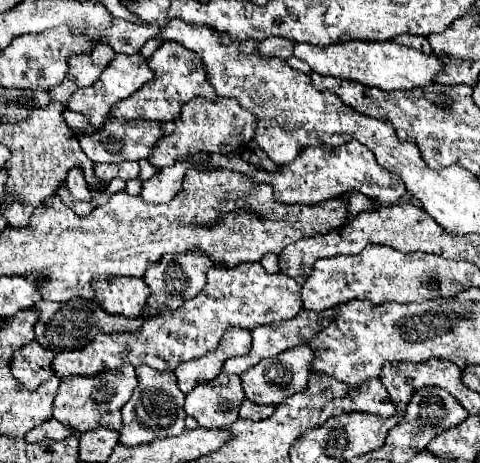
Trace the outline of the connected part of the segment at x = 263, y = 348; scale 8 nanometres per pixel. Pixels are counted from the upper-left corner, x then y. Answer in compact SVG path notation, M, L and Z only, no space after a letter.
M300 310L298 316L294 316L292 320L280 322L280 324L268 324L268 326L258 326L252 330L252 348L246 356L238 356L238 358L230 358L226 360L226 364L222 366L224 374L236 374L240 376L242 372L250 370L254 364L258 364L262 358L270 358L276 356L280 352L284 352L286 348L298 346L298 344L308 344L316 332L320 332L322 328L328 326L328 322L332 320L332 310L322 310L322 312L312 312L312 310Z

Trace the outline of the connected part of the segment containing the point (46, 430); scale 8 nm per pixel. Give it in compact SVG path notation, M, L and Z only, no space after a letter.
M50 418L50 420L42 422L40 426L36 426L34 430L30 430L30 432L26 434L26 440L28 440L28 442L38 442L38 440L42 440L42 438L64 440L64 438L68 438L68 436L74 434L74 432L78 432L78 430L76 430L76 428L70 428L70 426L66 426L66 424L60 424L56 418Z

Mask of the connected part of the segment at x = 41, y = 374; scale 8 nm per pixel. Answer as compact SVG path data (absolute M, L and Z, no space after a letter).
M32 340L22 350L12 356L12 374L20 380L28 390L36 390L42 382L54 376L52 370L54 352Z

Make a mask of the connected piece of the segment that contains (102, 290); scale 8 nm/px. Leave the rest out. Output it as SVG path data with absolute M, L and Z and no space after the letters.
M100 278L92 282L92 288L96 290L98 302L110 312L110 314L124 314L124 316L140 316L144 314L146 298L148 298L148 286L142 278Z

